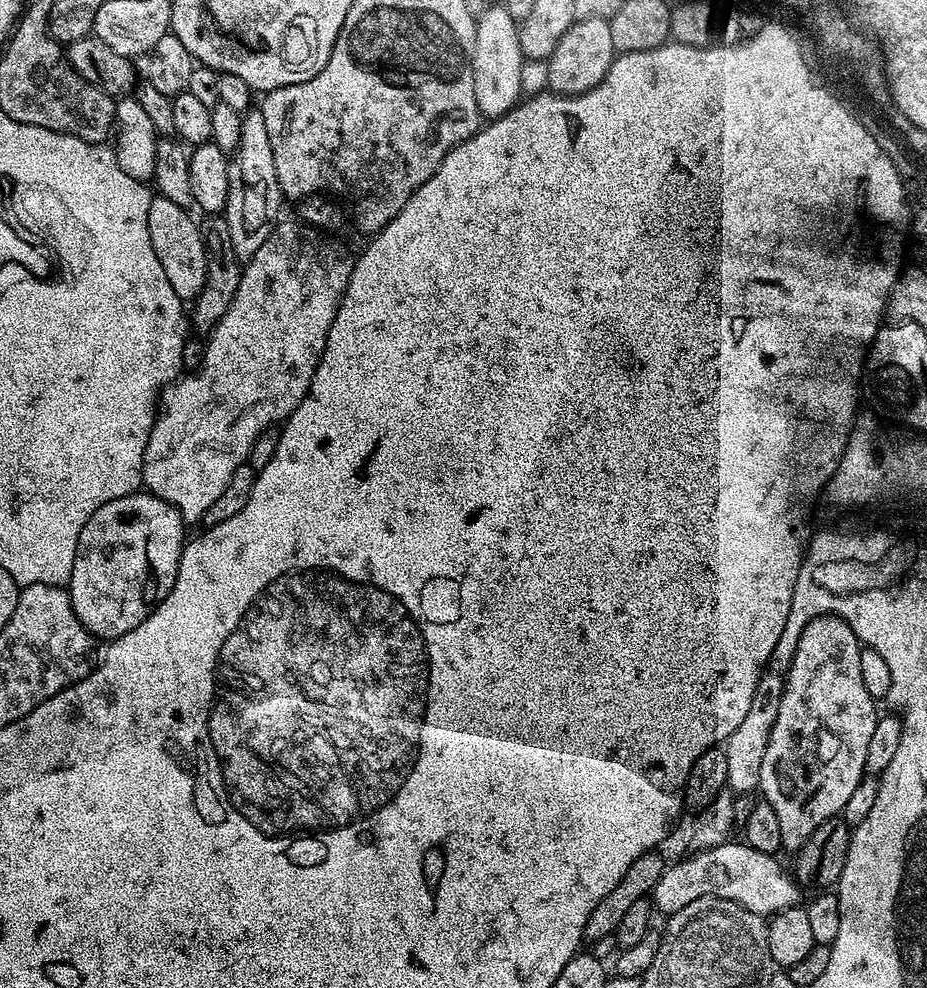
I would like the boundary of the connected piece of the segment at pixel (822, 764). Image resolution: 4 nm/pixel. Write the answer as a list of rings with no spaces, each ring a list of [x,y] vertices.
[[[813,616],[805,624],[796,643],[794,658],[784,678],[784,692],[778,706],[778,718],[770,730],[770,742],[766,742],[766,755],[762,758],[762,774],[759,791],[763,799],[774,806],[778,814],[778,827],[782,830],[780,847],[786,853],[795,854],[800,847],[822,826],[822,822],[839,817],[844,811],[854,786],[866,773],[866,750],[878,719],[877,701],[872,698],[862,682],[859,654],[860,639],[841,616]]]

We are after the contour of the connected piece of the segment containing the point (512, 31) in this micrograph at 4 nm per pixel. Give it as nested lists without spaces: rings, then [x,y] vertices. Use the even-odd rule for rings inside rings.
[[[507,7],[488,8],[479,13],[476,22],[476,49],[474,50],[474,98],[478,98],[478,110],[481,117],[499,118],[505,116],[510,109],[516,107],[522,99],[522,66],[525,62],[524,51],[520,45],[520,29],[518,22],[512,17]]]

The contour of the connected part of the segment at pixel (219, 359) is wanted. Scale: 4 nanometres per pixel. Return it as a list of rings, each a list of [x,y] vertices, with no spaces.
[[[296,218],[278,223],[269,237],[262,243],[262,246],[258,248],[258,252],[250,258],[248,263],[243,265],[238,290],[230,302],[230,310],[226,310],[222,322],[218,322],[218,326],[207,337],[201,368],[197,372],[181,375],[164,389],[162,407],[159,409],[146,444],[146,454],[142,466],[142,474],[144,475],[142,484],[147,491],[153,492],[155,496],[162,498],[170,506],[176,508],[185,522],[203,521],[206,510],[210,510],[210,505],[221,496],[222,490],[226,490],[230,478],[234,478],[234,470],[238,470],[238,466],[242,466],[247,461],[258,434],[262,434],[262,430],[287,420],[288,416],[294,414],[294,410],[307,396],[308,387],[314,378],[314,370],[318,366],[320,355],[326,346],[326,338],[330,334],[330,326],[334,322],[334,314],[338,314],[344,291],[352,277],[352,265],[354,263],[353,253],[348,253],[338,241],[331,240],[328,236],[331,235],[314,234],[309,225]]]

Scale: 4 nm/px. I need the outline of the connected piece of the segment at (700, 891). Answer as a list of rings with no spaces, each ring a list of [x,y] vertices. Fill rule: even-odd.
[[[743,842],[719,844],[707,848],[705,852],[693,851],[691,855],[677,864],[669,863],[662,878],[652,889],[650,899],[657,913],[677,912],[682,910],[682,906],[690,906],[690,902],[698,902],[698,898],[703,896],[738,902],[738,906],[765,918],[801,903],[801,885],[789,873],[788,876],[784,873],[776,856],[762,854],[762,850],[754,850]]]

